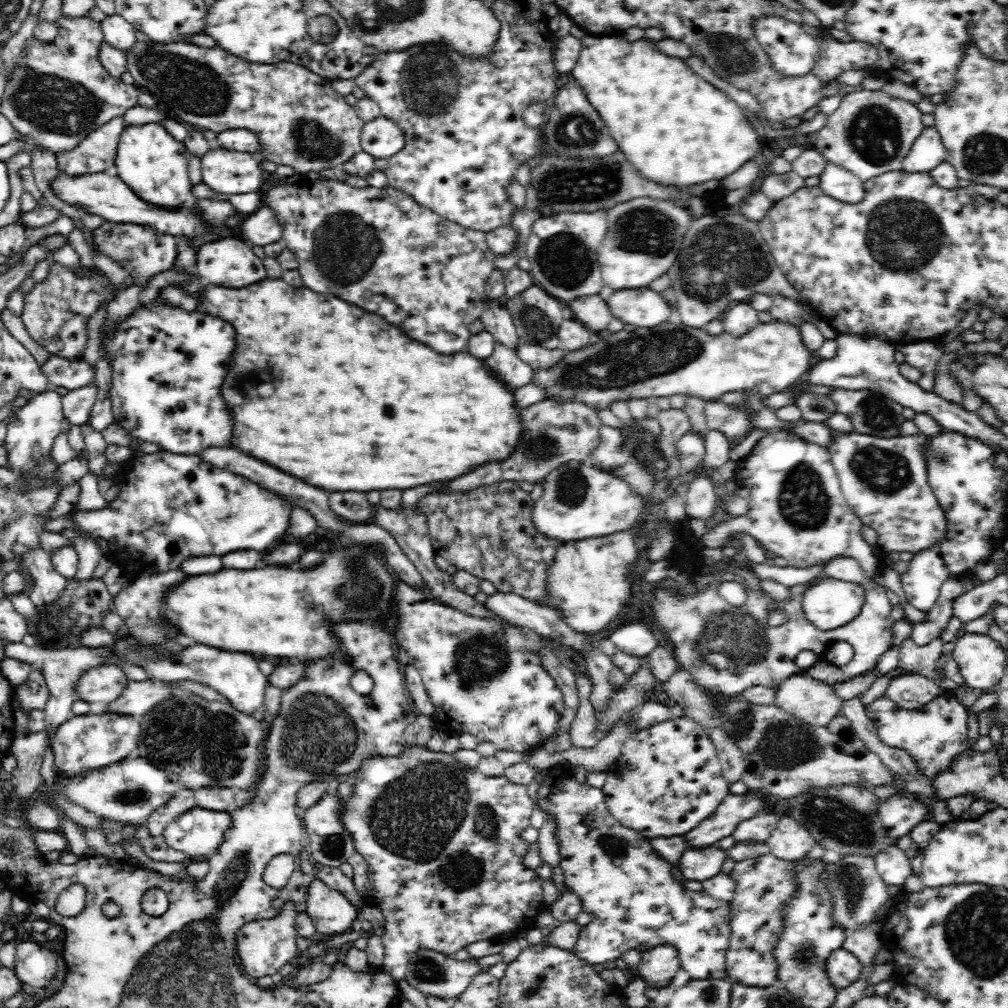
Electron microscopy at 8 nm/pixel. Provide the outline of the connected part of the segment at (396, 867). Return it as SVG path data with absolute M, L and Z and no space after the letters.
M406 746L406 750L400 756L376 756L370 758L362 764L362 768L358 768L358 772L354 772L350 776L352 780L352 794L348 798L344 798L342 808L340 808L340 824L350 832L354 848L358 854L364 856L364 860L368 862L368 874L370 874L370 882L374 888L374 896L372 896L372 906L376 906L378 910L382 910L384 918L386 918L386 936L384 936L384 948L386 948L386 956L384 956L384 964L382 968L396 978L398 982L406 978L406 964L410 960L410 956L414 956L414 952L418 950L434 950L434 952L442 952L446 956L454 956L458 950L466 950L466 946L480 942L480 940L512 940L516 934L520 932L530 932L532 928L536 928L536 916L540 916L540 910L544 908L544 890L542 884L544 880L540 880L536 876L536 872L528 870L522 860L528 854L528 842L524 842L520 838L520 834L530 826L530 816L536 808L536 804L530 800L526 786L510 782L504 776L484 776L482 772L478 772L476 768L464 766L460 764L452 754L444 754L444 752L432 752L428 750L428 746Z

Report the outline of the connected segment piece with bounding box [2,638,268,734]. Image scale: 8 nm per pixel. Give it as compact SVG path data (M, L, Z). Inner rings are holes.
M2 638L2 648L6 658L12 660L20 660L24 664L28 664L32 670L44 674L46 686L50 690L50 698L46 704L46 730L56 734L56 730L68 722L70 718L74 718L76 714L72 712L74 702L78 700L78 678L82 678L82 674L100 668L100 666L110 666L116 658L122 658L124 662L142 668L146 674L150 674L150 678L154 676L156 680L164 680L164 682L180 682L180 680L194 680L198 684L206 684L218 692L222 692L234 708L238 708L244 714L254 714L254 710L264 710L264 700L266 700L266 686L268 686L268 676L262 674L262 668L258 664L258 658L254 658L256 654L248 654L248 652L228 652L228 650L220 650L220 648L210 648L208 644L196 644L196 646L188 646L182 648L174 654L168 652L154 652L154 650L138 650L130 644L128 638L118 638L112 646L100 648L100 646L88 646L88 644L80 644L80 648L36 648L32 644L26 642L8 642Z

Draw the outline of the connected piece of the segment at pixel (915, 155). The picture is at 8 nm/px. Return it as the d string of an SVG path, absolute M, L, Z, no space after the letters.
M924 128L902 162L904 172L928 172L946 162L946 148L936 128Z

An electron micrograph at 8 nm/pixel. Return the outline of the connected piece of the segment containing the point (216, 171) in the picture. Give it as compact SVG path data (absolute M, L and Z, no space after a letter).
M214 148L202 158L202 172L204 172L202 180L216 194L248 194L248 192L260 194L260 188L264 184L264 172L260 168L260 162L262 158L252 152Z

